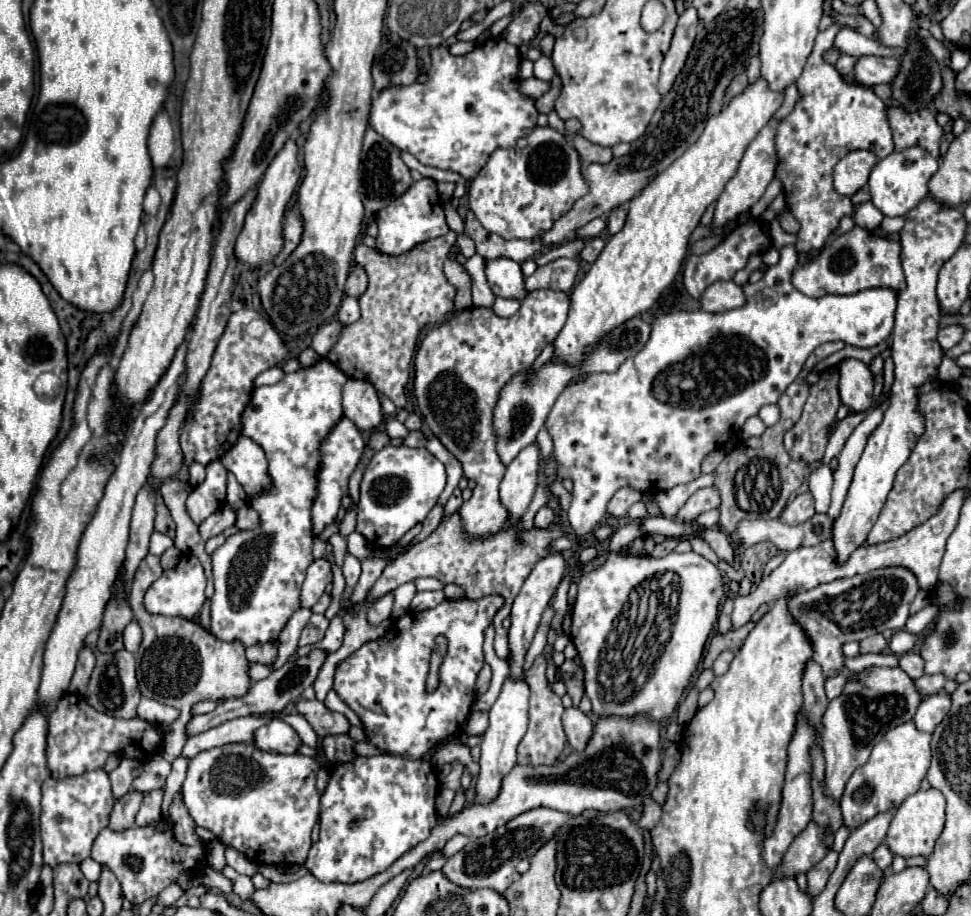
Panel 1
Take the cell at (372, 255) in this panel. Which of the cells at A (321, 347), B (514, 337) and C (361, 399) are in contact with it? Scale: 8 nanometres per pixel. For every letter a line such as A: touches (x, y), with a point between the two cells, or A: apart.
A: touches (335, 342)
B: touches (425, 331)
C: touches (367, 381)

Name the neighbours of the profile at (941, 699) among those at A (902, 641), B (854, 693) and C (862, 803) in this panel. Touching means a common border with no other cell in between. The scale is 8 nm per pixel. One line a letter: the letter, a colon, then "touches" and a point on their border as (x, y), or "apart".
A: apart
B: touches (917, 707)
C: touches (919, 729)

